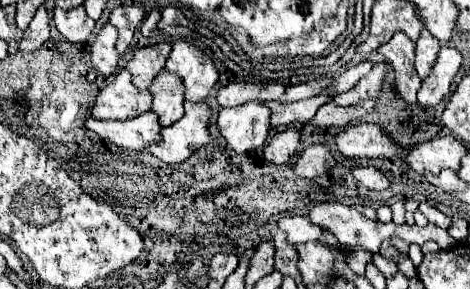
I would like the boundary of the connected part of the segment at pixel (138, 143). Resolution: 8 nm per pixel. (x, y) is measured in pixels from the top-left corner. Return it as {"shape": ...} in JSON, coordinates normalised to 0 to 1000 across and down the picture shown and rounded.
{"shape":[[[313,384],[279,419],[206,419],[189,412],[185,446],[211,460],[219,481],[240,488],[262,516],[317,516],[317,502],[343,488],[343,426],[326,384]]]}

